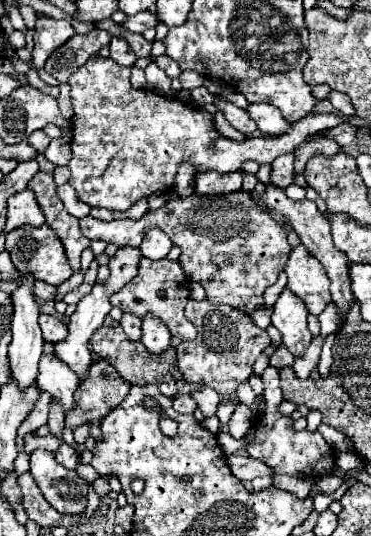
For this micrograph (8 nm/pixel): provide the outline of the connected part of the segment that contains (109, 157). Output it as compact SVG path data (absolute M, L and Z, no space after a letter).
M91 57L71 75L75 115L71 119L73 157L69 161L69 183L75 187L79 199L91 207L127 211L141 197L171 189L181 163L191 163L195 177L207 169L223 175L235 173L243 169L245 161L271 165L275 157L291 153L305 137L343 123L333 113L311 113L293 123L285 135L233 141L215 129L211 115L203 107L187 107L179 99L149 89L135 89L129 83L129 73L129 69L117 65L113 59Z

